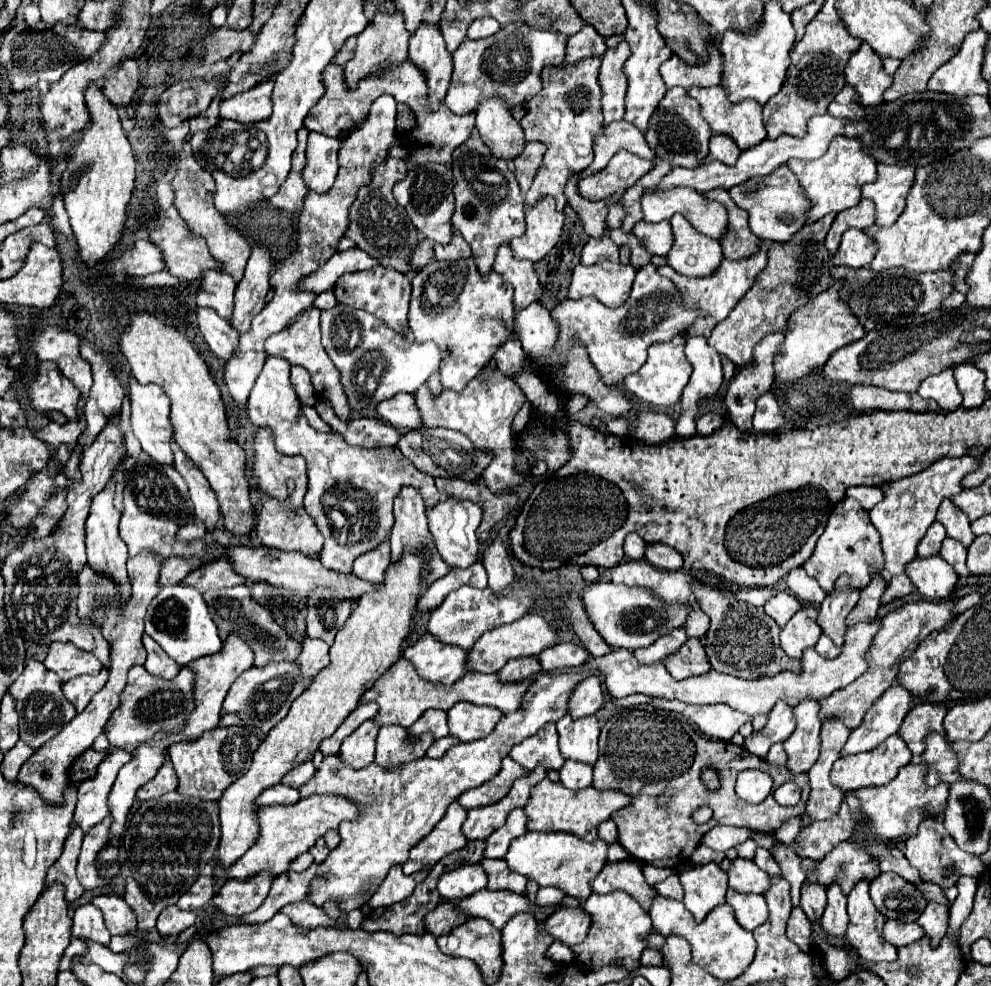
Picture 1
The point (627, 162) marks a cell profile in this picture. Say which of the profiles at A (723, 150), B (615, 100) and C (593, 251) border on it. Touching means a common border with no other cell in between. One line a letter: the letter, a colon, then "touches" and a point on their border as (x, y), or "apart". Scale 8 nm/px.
A: apart
B: apart
C: apart

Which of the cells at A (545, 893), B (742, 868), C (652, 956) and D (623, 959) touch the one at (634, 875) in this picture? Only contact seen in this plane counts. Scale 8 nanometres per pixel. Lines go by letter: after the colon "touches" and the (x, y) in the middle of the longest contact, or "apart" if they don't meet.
A: apart
B: apart
C: apart
D: touches (626, 895)

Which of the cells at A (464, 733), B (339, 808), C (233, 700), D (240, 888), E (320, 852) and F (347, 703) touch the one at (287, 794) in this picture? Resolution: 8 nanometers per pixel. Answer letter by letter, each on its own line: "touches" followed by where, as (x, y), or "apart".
A: apart
B: touches (278, 804)
C: apart
D: apart
E: apart
F: touches (261, 792)

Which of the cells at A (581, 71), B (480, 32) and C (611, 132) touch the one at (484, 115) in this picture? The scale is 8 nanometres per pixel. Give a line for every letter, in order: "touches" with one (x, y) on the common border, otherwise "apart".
A: touches (523, 132)
B: apart
C: apart

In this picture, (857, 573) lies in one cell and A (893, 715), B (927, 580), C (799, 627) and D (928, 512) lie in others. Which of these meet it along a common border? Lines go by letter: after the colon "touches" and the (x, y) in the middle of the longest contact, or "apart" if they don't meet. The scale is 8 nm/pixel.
A: apart
B: apart
C: apart
D: touches (880, 538)

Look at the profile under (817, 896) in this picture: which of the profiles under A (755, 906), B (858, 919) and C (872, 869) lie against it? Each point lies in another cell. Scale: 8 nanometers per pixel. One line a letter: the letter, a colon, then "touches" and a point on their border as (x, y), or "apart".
A: apart
B: apart
C: touches (816, 883)

